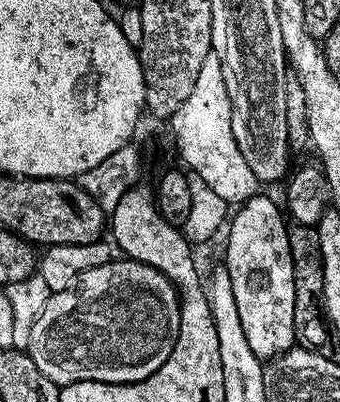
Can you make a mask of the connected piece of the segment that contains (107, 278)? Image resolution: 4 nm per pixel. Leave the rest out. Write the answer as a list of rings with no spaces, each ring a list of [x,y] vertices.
[[[114,258],[104,266],[96,266],[96,270],[88,270],[84,274],[80,274],[78,281],[68,290],[51,292],[44,310],[40,310],[36,322],[32,322],[32,334],[28,338],[28,346],[25,351],[30,353],[32,362],[36,362],[36,366],[40,366],[40,370],[44,370],[44,374],[48,374],[48,378],[52,378],[52,382],[59,386],[75,384],[81,380],[95,380],[105,384],[135,384],[144,378],[148,378],[156,370],[160,370],[160,366],[164,366],[164,362],[172,354],[174,341],[178,338],[179,322],[180,301],[178,299],[178,289],[174,287],[174,284],[164,273],[144,262],[136,262],[129,258]]]

